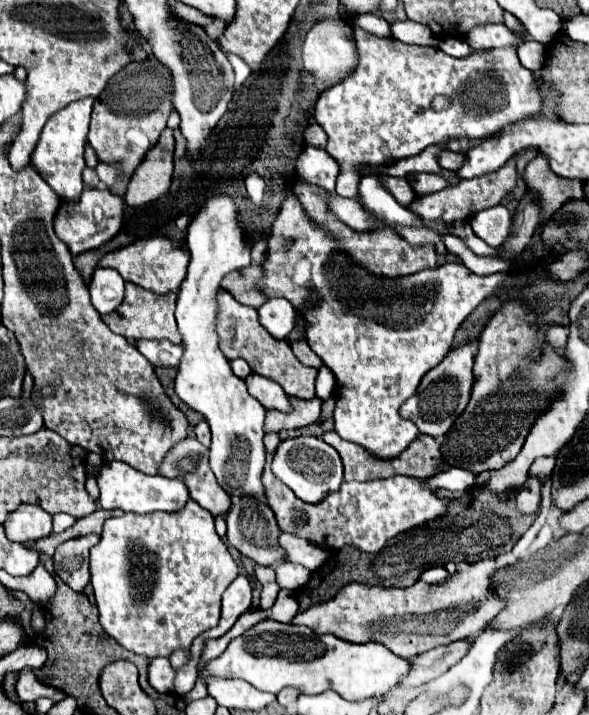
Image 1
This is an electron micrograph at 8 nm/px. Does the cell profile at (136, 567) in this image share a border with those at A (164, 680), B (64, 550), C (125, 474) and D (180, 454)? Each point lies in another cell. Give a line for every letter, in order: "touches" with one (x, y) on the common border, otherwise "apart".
A: touches (158, 657)
B: touches (89, 560)
C: touches (157, 510)
D: touches (202, 506)

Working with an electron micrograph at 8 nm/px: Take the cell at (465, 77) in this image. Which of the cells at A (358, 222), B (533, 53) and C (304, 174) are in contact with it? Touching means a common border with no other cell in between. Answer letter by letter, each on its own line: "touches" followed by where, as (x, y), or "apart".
A: touches (343, 196)
B: touches (520, 61)
C: touches (338, 166)

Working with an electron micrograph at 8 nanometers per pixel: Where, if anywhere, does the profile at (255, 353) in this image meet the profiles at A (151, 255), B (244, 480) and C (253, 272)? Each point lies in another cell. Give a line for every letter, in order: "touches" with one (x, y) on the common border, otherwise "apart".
A: apart
B: touches (214, 327)
C: touches (236, 298)

